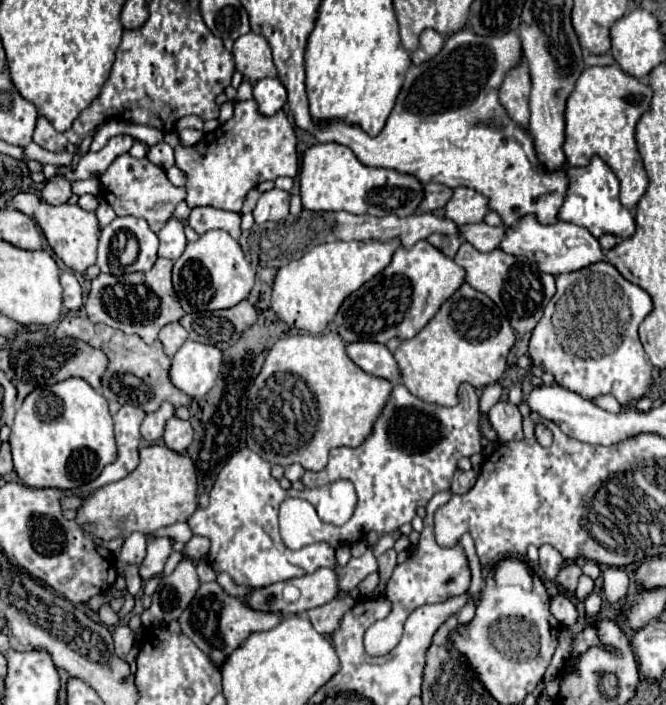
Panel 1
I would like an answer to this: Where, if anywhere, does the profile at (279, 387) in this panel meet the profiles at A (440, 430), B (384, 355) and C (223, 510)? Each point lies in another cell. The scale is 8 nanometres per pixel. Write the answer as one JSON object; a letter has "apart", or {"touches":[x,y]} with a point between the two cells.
{"A":{"touches":[361,443]},"B":{"touches":[363,369]},"C":{"touches":[259,455]}}

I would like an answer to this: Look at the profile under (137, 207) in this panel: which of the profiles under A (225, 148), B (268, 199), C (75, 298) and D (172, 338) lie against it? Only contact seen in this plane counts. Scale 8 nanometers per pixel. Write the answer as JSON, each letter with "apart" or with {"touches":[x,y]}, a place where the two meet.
{"A":{"touches":[186,192]},"B":"apart","C":"apart","D":"apart"}

